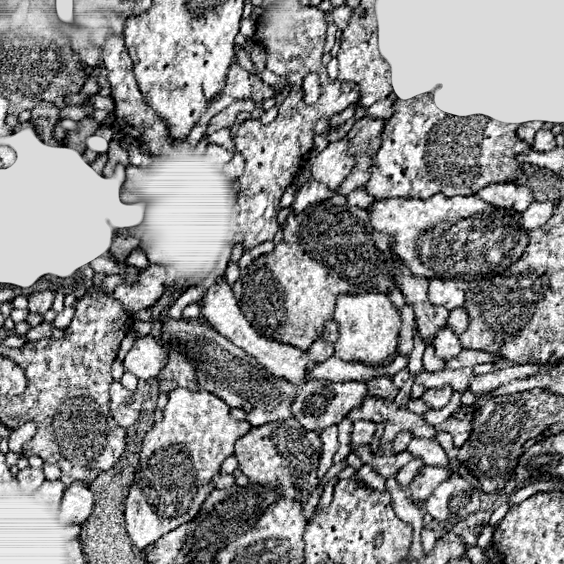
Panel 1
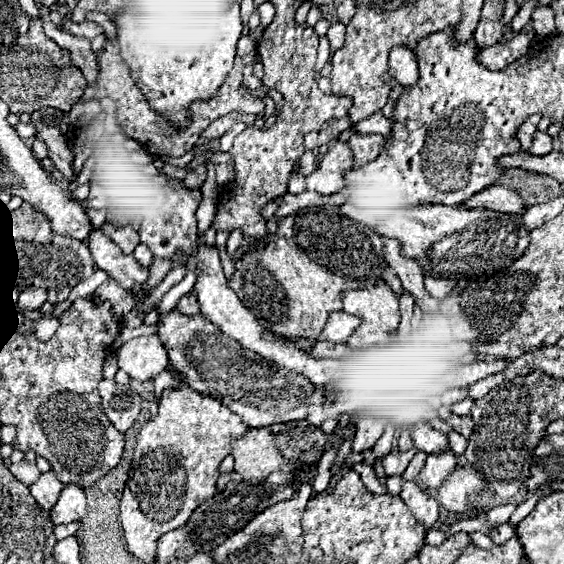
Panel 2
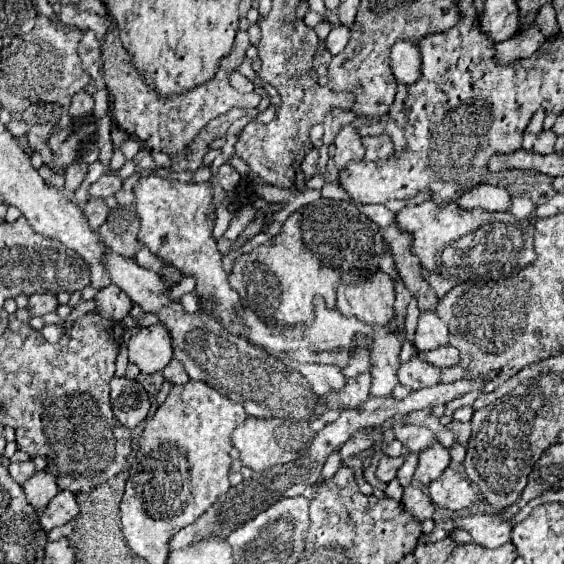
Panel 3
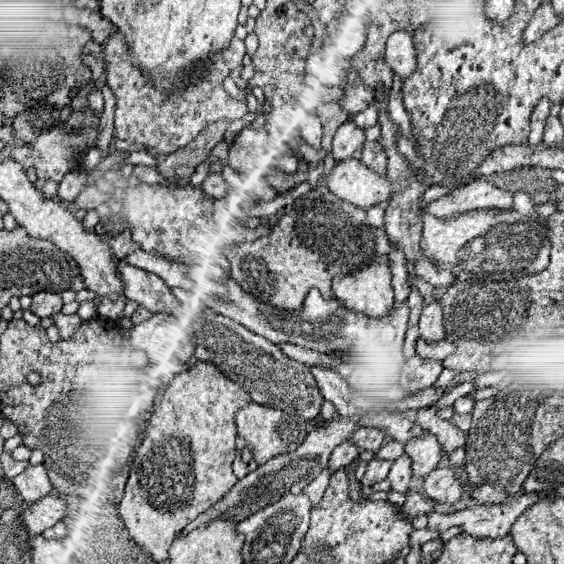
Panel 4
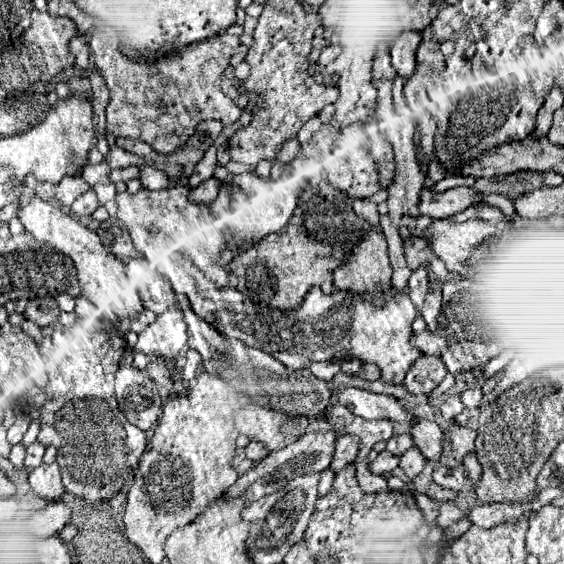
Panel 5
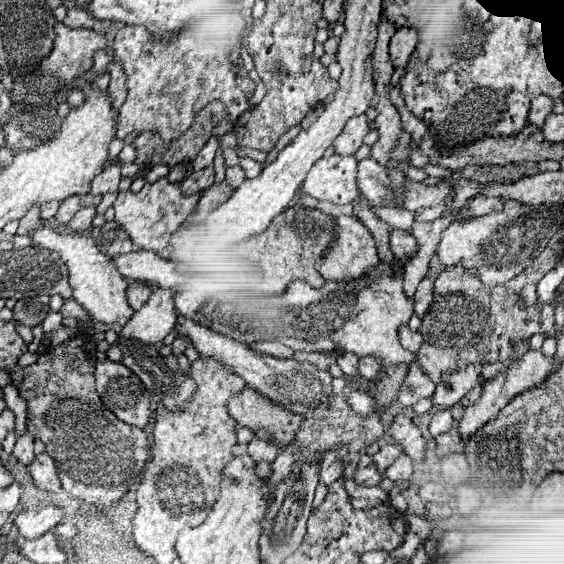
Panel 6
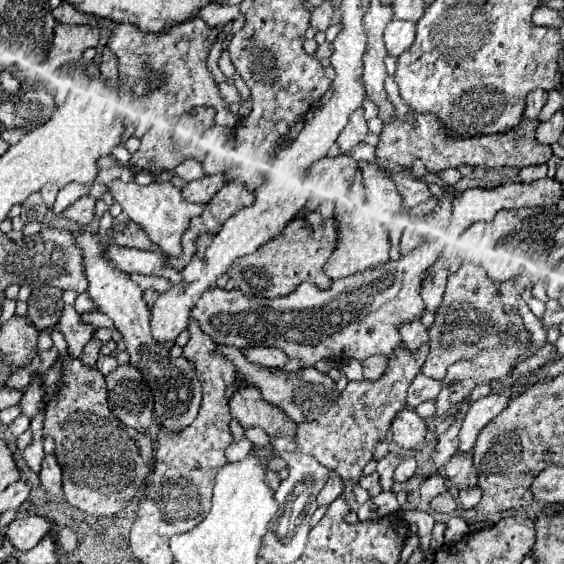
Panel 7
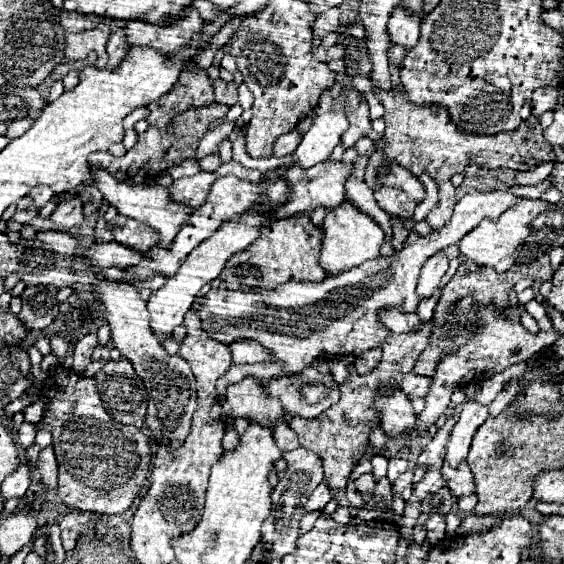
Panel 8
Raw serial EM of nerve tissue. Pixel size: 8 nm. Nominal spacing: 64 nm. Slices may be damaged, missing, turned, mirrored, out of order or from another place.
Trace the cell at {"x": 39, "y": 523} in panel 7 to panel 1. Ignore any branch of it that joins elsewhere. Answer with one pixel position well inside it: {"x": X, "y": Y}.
{"x": 77, "y": 504}

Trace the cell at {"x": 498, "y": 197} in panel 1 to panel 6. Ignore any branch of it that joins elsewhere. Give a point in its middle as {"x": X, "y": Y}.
{"x": 419, "y": 196}

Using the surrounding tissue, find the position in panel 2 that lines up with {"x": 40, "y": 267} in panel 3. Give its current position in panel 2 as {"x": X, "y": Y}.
{"x": 38, "y": 260}

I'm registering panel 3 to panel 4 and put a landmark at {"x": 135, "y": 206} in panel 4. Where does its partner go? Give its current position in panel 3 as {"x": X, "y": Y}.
{"x": 141, "y": 200}

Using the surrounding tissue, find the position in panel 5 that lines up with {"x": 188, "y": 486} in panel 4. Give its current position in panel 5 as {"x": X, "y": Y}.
{"x": 185, "y": 489}

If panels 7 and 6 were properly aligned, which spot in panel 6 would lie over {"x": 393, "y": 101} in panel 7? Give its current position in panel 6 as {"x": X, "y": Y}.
{"x": 397, "y": 102}

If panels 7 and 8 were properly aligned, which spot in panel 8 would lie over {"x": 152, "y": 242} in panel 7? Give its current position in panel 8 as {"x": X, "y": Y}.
{"x": 147, "y": 240}

